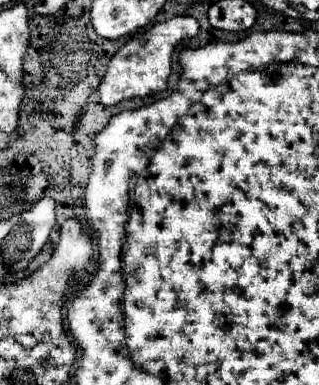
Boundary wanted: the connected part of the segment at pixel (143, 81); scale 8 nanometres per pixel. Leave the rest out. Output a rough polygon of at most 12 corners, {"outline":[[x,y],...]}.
{"outline":[[177,16],[111,58],[101,102],[165,92],[173,52],[199,22]]}

